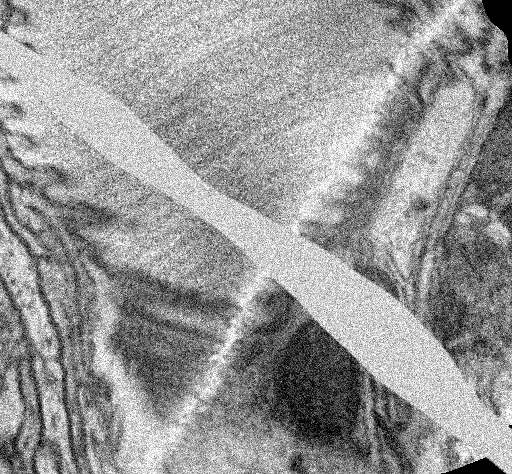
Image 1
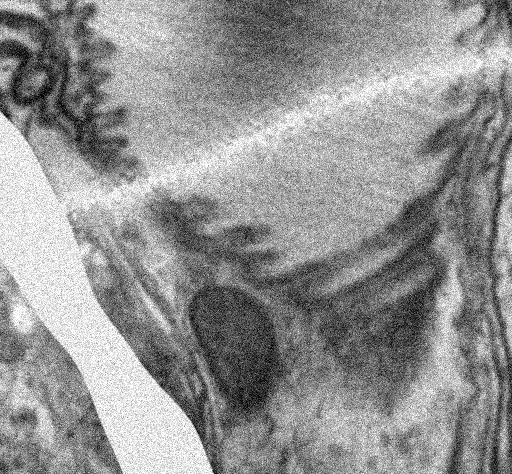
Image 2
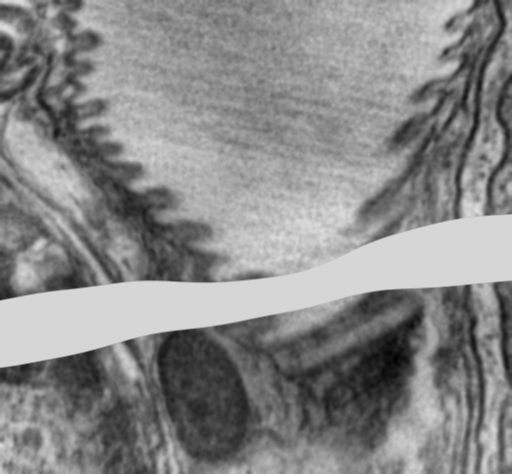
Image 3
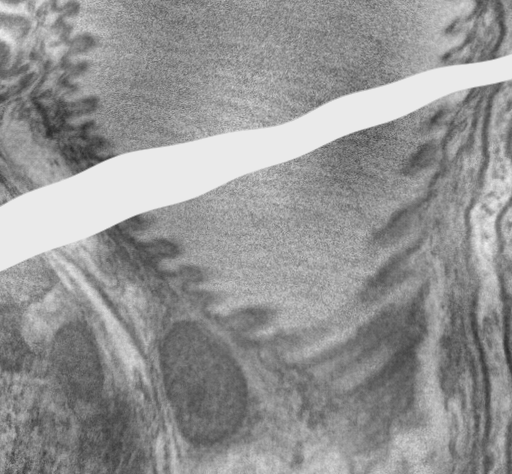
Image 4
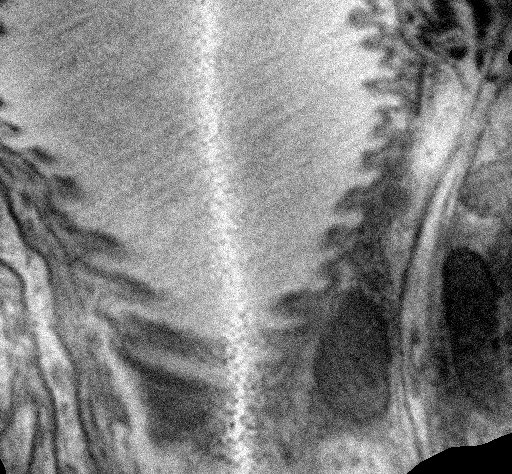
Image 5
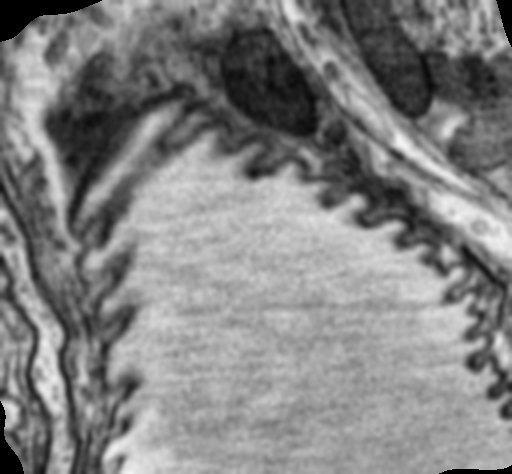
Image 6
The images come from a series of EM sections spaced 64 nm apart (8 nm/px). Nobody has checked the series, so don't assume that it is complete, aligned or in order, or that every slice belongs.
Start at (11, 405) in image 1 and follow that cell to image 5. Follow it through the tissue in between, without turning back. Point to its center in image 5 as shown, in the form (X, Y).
(14, 449)

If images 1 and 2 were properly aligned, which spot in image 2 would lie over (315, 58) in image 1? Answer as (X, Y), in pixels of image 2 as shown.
(195, 102)

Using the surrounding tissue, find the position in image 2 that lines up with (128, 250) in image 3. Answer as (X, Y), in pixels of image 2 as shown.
(163, 261)

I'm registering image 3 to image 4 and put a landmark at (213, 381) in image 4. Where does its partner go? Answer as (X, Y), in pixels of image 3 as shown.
(214, 395)

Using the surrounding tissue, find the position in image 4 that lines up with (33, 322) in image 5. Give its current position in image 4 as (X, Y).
(499, 264)

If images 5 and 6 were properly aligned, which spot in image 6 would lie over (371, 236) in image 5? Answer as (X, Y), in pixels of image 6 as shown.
(356, 177)

